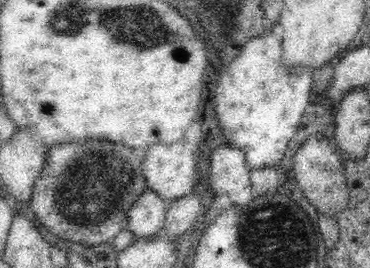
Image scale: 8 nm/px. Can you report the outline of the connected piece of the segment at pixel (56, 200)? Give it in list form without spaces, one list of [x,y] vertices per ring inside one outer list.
[[[87,139],[85,142],[69,142],[49,147],[43,168],[33,185],[33,195],[30,200],[35,218],[51,233],[85,246],[113,240],[121,229],[127,227],[129,210],[147,189],[143,162],[144,158],[137,155],[135,149],[109,140]]]

